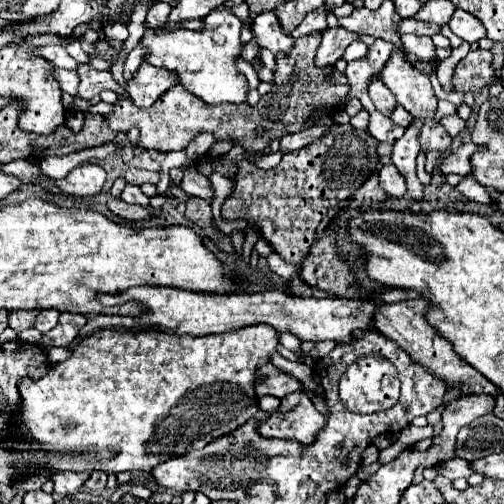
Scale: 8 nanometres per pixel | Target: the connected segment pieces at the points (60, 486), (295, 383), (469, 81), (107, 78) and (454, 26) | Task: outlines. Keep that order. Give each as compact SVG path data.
M56 472L52 476L52 482L54 482L54 492L58 494L72 494L74 490L78 490L86 478L90 474L86 472Z
M270 364L270 366L266 366L266 382L258 384L258 396L272 394L276 398L284 398L286 394L298 392L302 388L304 388L304 384L298 378L294 378L292 374L286 374L286 372L278 370L274 364Z
M474 50L462 58L454 70L452 84L460 92L476 92L482 86L498 80L492 70L492 52L490 50Z
M88 62L86 64L80 64L76 68L78 72L78 78L80 78L80 86L78 86L78 96L82 98L92 98L96 94L100 94L104 88L108 90L118 90L118 84L112 80L112 74L110 72L102 72L102 70L96 70L92 68Z
M456 8L454 16L448 24L456 36L460 36L462 40L466 40L470 44L478 42L480 38L486 36L486 28L482 26L482 22L478 22L476 16L470 16L466 10L460 10L460 8Z

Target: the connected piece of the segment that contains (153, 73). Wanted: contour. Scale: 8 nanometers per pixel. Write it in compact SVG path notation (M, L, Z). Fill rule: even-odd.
M140 66L134 80L128 82L128 94L136 106L150 108L166 90L178 84L178 74L158 66Z

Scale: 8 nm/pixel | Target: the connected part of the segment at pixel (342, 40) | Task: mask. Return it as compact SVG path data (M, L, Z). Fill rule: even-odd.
M342 26L338 28L326 28L322 32L322 44L318 48L318 54L316 54L316 62L318 66L326 66L326 64L334 64L346 50L346 46L354 40L358 40L360 34L356 32L350 32Z

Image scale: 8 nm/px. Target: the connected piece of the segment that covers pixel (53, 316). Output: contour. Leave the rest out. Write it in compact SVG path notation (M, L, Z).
M50 308L50 310L40 310L40 314L38 314L38 318L36 318L36 328L38 328L40 332L52 330L52 328L58 324L58 316L60 316L60 312L54 310L54 308Z

